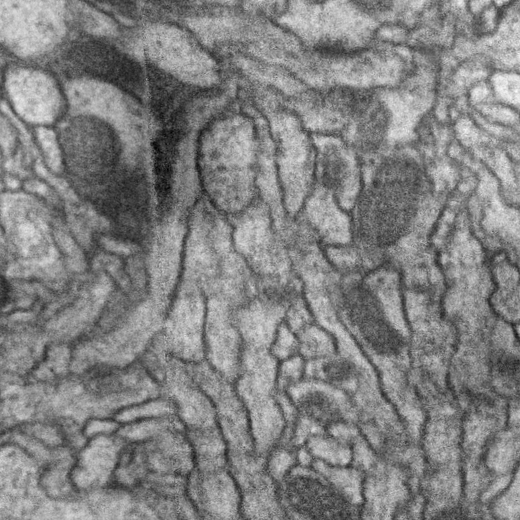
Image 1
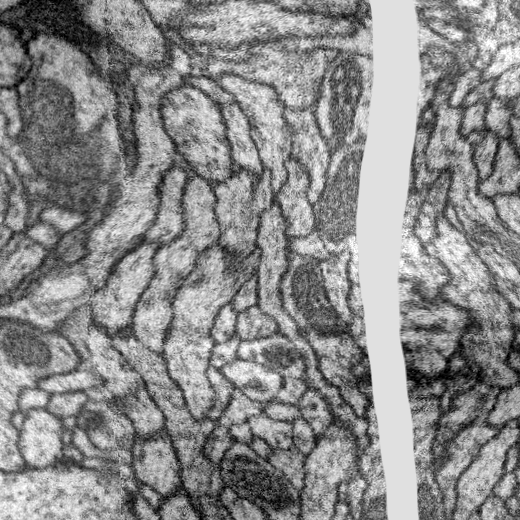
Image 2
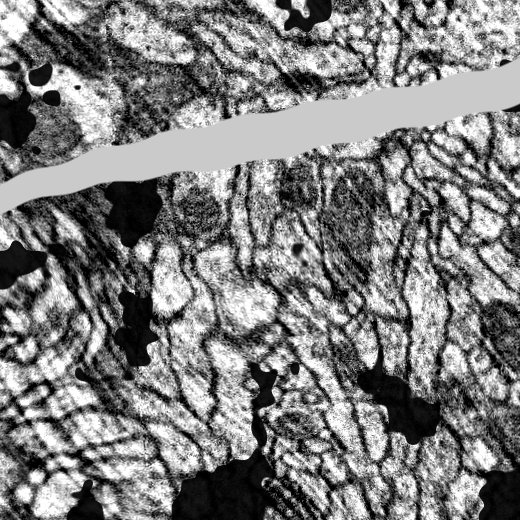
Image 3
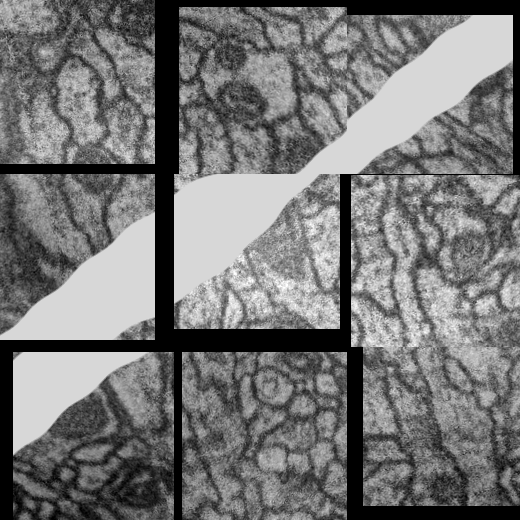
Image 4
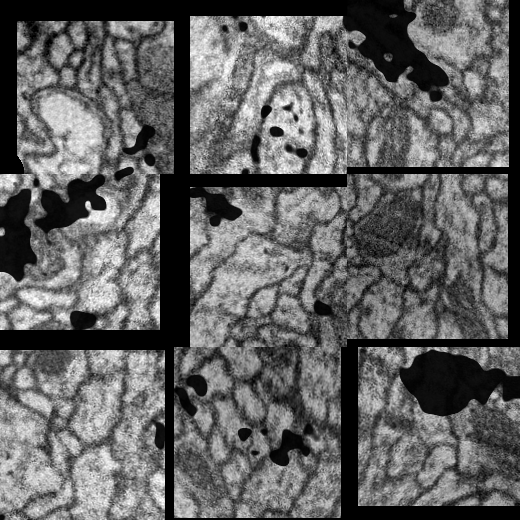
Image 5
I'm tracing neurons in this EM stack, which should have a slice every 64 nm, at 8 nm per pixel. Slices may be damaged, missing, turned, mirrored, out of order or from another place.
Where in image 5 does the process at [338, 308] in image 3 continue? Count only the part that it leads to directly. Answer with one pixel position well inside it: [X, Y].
[347, 250]

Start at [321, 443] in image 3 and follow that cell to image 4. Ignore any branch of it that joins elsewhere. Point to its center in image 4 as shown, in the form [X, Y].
[304, 406]

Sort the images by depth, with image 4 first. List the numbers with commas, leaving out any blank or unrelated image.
4, 5, 2, 1, 3

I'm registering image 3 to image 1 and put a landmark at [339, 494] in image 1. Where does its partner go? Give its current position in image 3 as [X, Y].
[308, 498]

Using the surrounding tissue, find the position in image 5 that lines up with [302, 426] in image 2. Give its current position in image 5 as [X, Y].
[261, 441]

